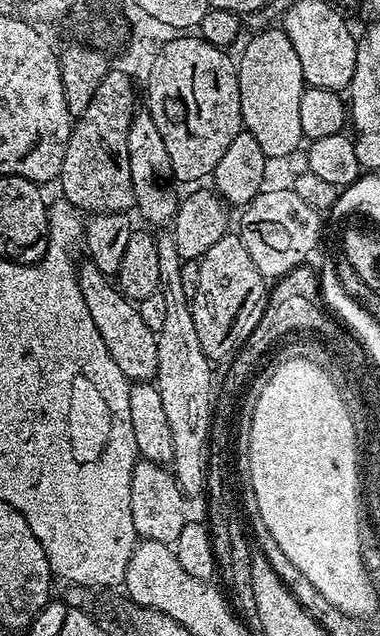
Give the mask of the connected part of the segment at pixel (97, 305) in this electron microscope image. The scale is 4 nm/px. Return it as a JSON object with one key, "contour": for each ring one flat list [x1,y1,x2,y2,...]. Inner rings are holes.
{"contour":[[88,261,77,267,79,289,83,293,83,301,87,301,87,313,91,313,91,321,95,321,95,329,99,329,99,337,103,337,103,345,107,345,107,353,115,365,130,381,149,381,157,374,157,337,143,321,138,304,121,294,105,275]]}

